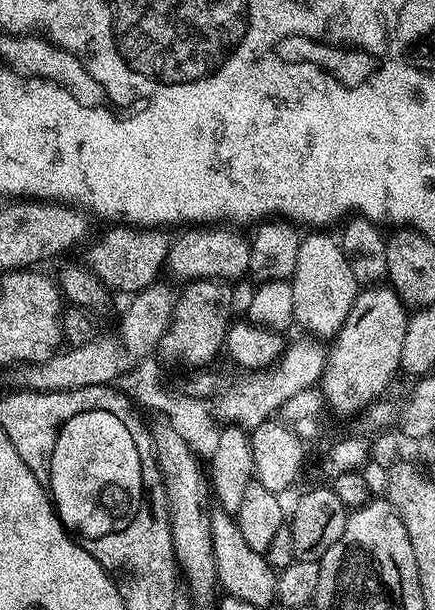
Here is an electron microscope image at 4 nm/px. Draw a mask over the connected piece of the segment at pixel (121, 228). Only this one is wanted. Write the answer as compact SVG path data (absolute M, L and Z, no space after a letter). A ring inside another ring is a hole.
M116 224L92 246L90 269L104 281L109 291L120 294L139 295L141 290L151 286L161 277L160 269L165 269L168 250L172 247L172 238L164 235L160 228L141 228L127 224Z

